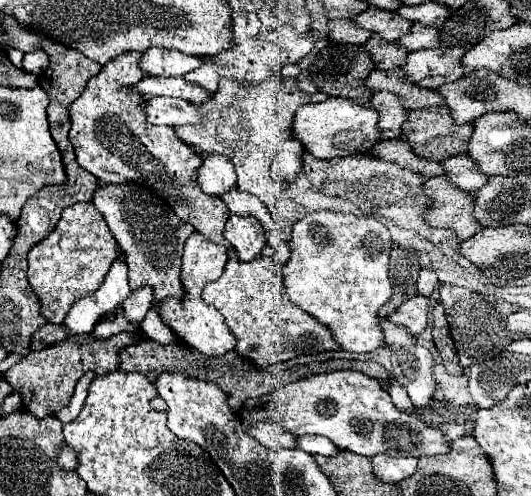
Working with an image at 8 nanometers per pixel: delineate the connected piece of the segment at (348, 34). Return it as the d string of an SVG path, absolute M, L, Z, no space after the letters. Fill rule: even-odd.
M330 20L330 40L338 44L364 44L372 32L360 28L354 20Z

